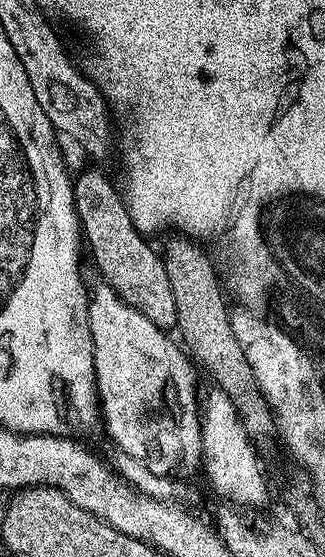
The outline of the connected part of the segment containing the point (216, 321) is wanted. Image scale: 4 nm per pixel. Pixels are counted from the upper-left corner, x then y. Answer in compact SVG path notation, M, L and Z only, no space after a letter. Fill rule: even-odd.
M178 233L172 236L172 239L161 247L161 254L165 273L169 273L169 285L173 285L173 297L177 301L175 327L177 332L179 331L178 338L188 356L200 368L203 366L215 378L214 382L229 397L229 401L233 401L247 434L252 440L259 441L275 431L275 418L271 415L270 405L259 391L253 369L249 369L249 361L245 361L241 341L233 337L229 302L227 303L223 296L219 275L215 272L210 257L203 252L206 250L196 240Z

